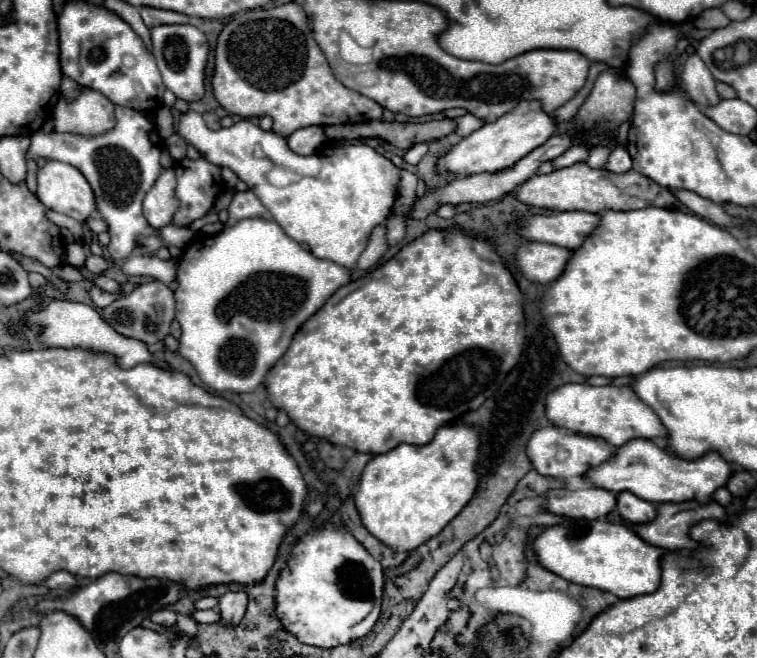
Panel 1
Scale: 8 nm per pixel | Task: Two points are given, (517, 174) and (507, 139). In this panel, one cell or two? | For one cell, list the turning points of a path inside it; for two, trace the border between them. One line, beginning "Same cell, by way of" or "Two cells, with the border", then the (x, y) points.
Two cells, with the border (456, 176), (497, 173), (502, 171), (502, 169), (508, 169), (508, 167), (515, 165), (522, 157), (526, 157), (528, 153), (546, 143), (553, 136)

